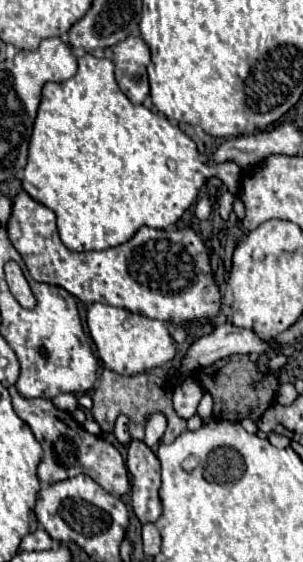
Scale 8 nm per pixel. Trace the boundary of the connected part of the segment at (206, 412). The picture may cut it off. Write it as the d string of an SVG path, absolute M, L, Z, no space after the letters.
M206 391L200 405L198 405L198 415L204 419L204 423L212 417L212 395Z

